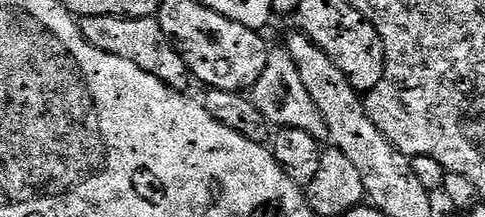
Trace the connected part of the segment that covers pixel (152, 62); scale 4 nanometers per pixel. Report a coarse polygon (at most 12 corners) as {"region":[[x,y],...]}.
{"region":[[84,16],[96,50],[136,62],[174,92],[192,77],[153,16]]}

